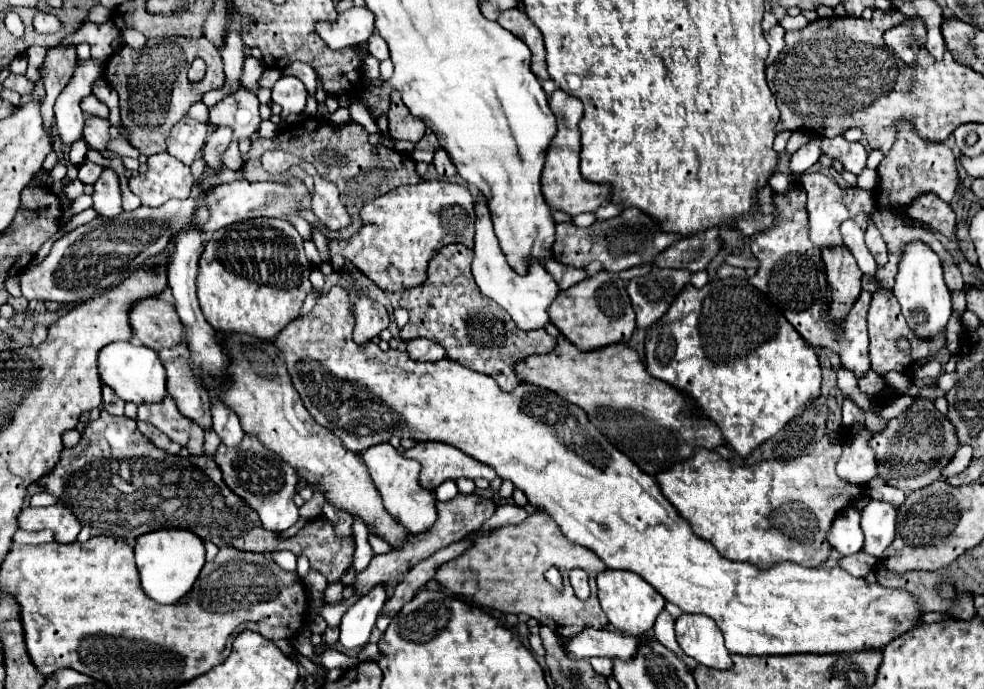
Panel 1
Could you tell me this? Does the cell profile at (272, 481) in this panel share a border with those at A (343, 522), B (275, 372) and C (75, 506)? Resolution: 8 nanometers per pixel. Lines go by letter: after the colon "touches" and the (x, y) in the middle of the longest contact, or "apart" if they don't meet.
A: apart
B: touches (275, 452)
C: touches (241, 499)

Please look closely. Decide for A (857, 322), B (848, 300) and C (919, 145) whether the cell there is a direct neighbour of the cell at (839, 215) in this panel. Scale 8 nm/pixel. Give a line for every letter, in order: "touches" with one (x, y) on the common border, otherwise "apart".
A: touches (807, 216)
B: touches (833, 247)
C: touches (875, 198)

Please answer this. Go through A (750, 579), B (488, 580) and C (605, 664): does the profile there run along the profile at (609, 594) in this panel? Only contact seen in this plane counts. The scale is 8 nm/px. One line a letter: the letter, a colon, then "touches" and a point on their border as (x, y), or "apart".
A: touches (642, 579)
B: touches (597, 595)
C: apart

